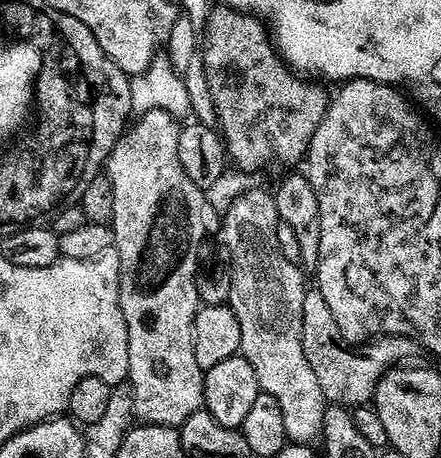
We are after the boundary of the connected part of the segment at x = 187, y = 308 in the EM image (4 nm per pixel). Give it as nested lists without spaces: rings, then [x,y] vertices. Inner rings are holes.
[[[166,108],[147,110],[140,113],[134,119],[131,125],[128,125],[120,134],[115,142],[111,154],[107,158],[105,165],[105,176],[113,184],[113,216],[109,223],[112,230],[115,231],[114,249],[119,252],[119,303],[121,312],[125,316],[125,324],[129,332],[129,387],[132,392],[134,417],[140,423],[149,426],[182,426],[193,412],[197,412],[203,406],[203,379],[205,371],[197,364],[195,355],[195,337],[193,336],[193,324],[195,323],[195,314],[199,311],[199,283],[197,281],[197,268],[199,266],[199,246],[203,240],[203,230],[207,214],[210,215],[211,209],[207,203],[204,194],[204,187],[193,184],[191,177],[185,172],[185,168],[179,159],[179,131],[180,123],[175,123],[176,115]]]

